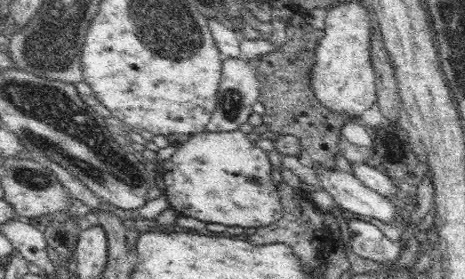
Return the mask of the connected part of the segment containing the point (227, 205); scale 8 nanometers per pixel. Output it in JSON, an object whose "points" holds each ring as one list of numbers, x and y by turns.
{"points":[[208,130,183,134,174,138,172,158,162,162,156,172,164,176,164,198,168,198,171,209,179,215,190,215,206,224,241,226,246,230,271,225,280,220,283,206,277,186,272,182,270,172,274,166,264,150,254,146,240,130,213,133]]}

